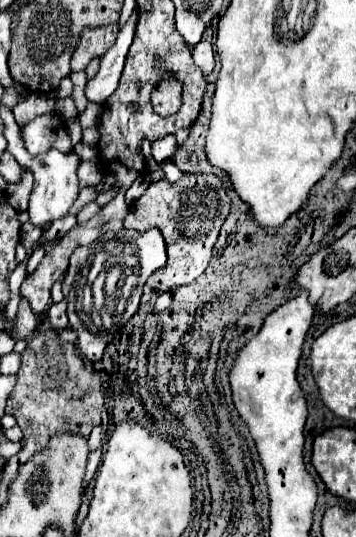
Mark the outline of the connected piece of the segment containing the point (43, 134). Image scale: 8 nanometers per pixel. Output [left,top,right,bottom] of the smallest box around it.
[21,115,71,155]

